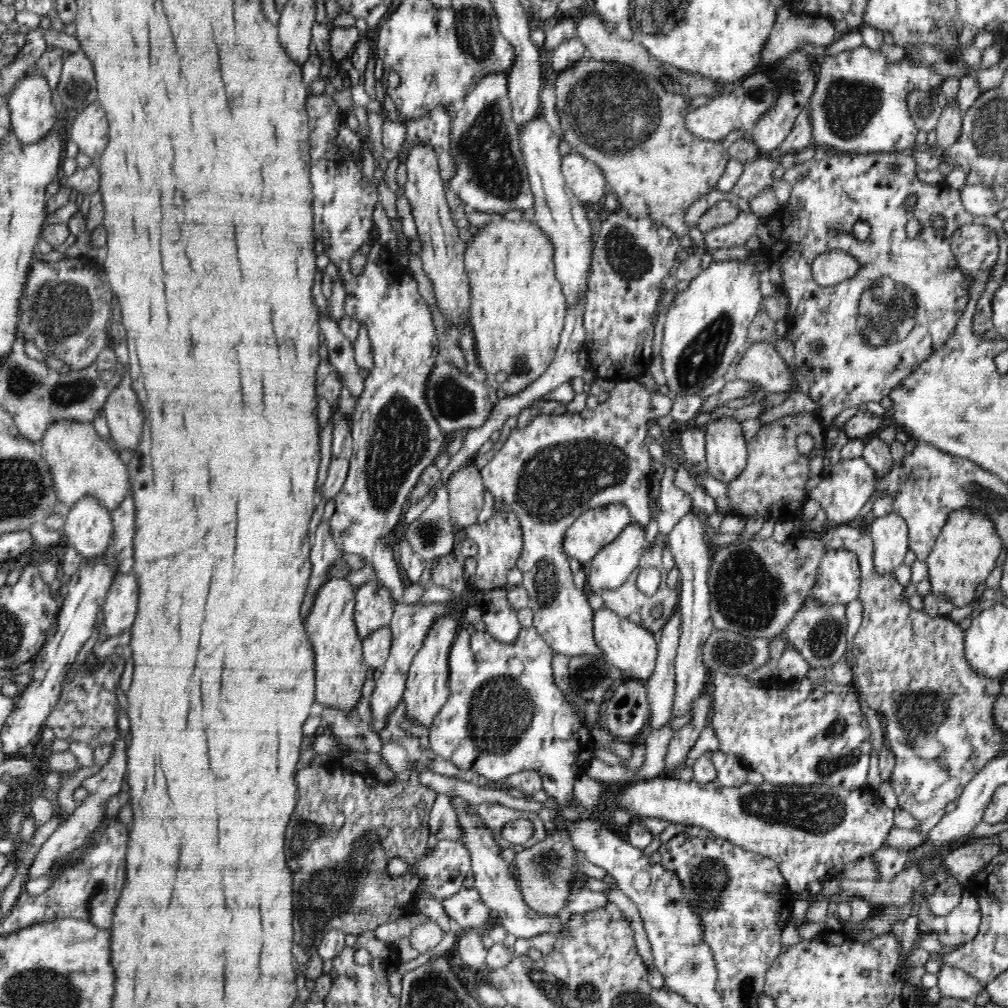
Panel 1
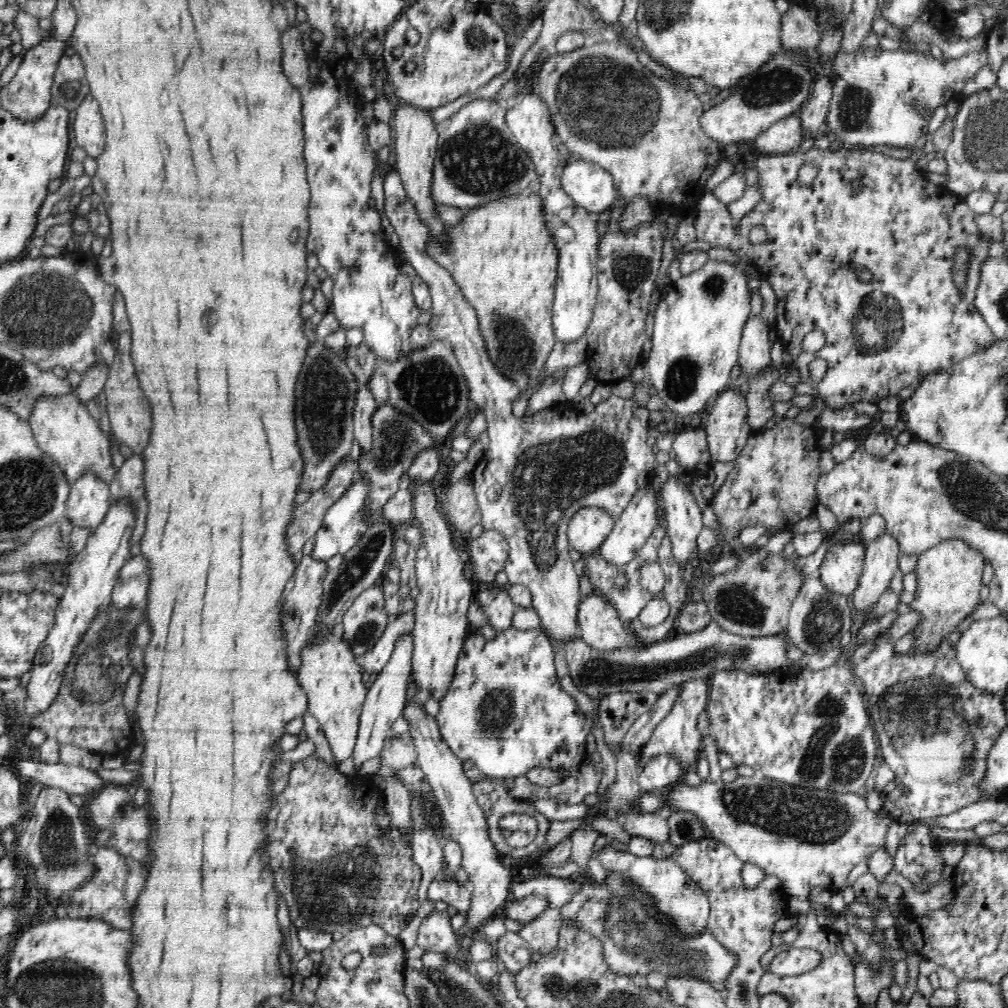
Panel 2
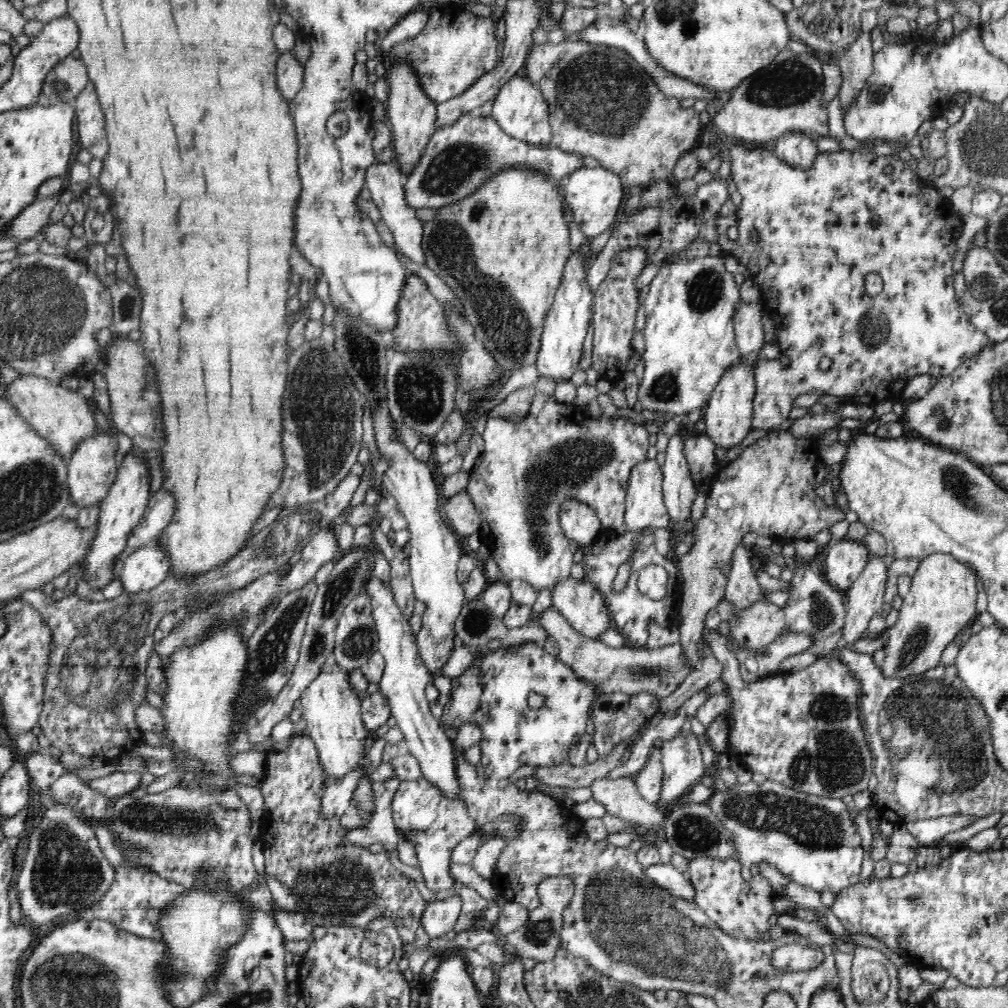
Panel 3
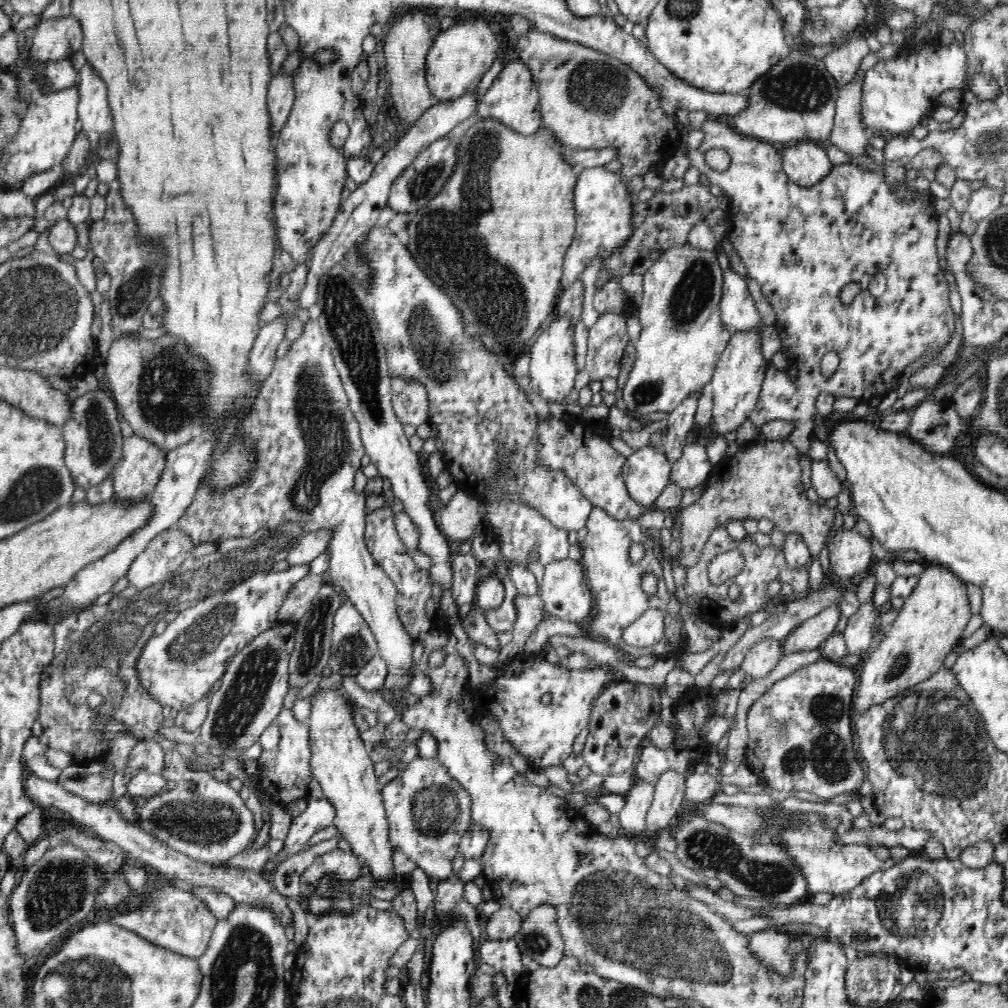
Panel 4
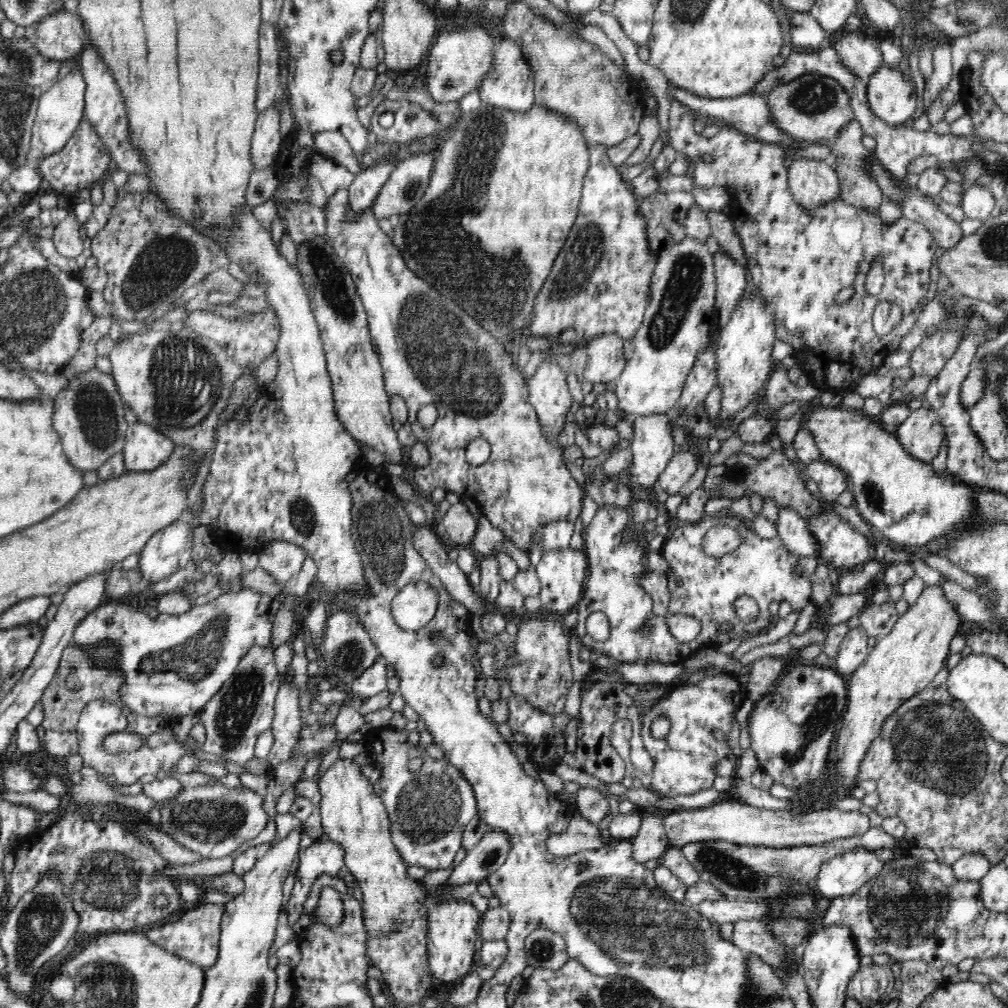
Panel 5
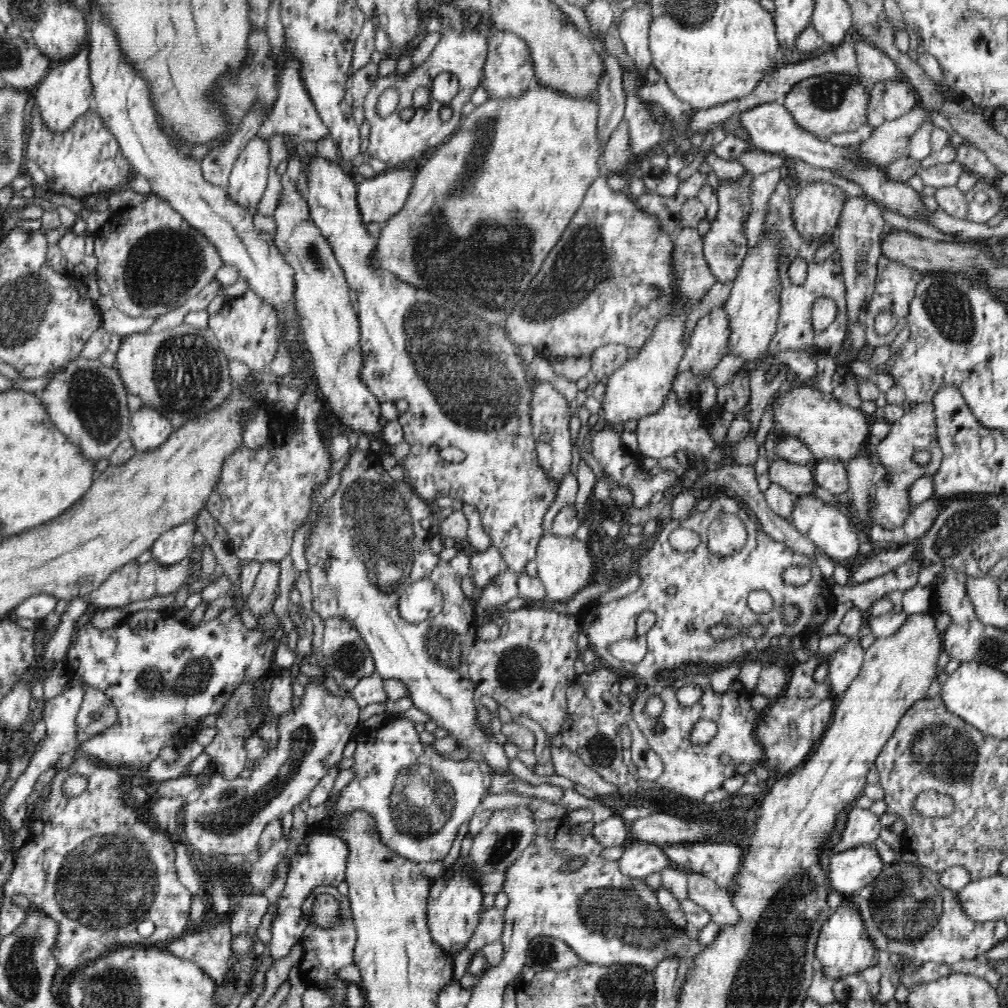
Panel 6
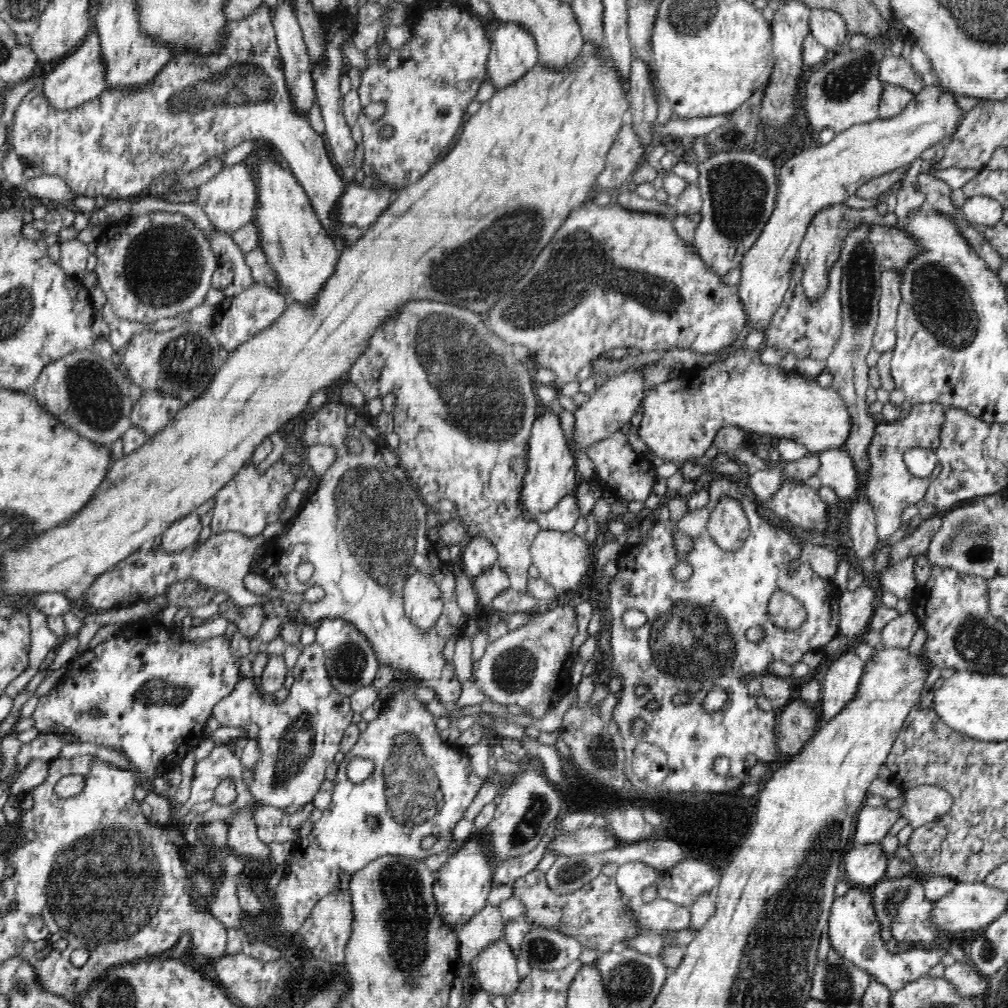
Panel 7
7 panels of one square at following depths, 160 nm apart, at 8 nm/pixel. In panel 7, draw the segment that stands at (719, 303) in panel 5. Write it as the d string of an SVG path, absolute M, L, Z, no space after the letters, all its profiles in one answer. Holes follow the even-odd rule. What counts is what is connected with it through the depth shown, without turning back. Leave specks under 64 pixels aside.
M695 143L698 188L703 198L701 221L697 223L693 244L700 258L721 277L736 268L760 236L776 204L778 180L773 160L751 150L709 153L704 144Z

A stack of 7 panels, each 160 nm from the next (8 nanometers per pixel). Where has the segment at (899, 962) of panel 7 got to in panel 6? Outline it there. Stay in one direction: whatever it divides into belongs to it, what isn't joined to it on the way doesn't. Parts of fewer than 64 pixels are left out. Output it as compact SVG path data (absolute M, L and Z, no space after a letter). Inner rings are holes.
M842 902L823 922L816 940L815 951L817 966L823 967L823 971L831 979L854 973L861 974L868 966L878 964L876 945L872 943L868 931L864 929L864 919L860 915L860 909L850 906L848 902Z

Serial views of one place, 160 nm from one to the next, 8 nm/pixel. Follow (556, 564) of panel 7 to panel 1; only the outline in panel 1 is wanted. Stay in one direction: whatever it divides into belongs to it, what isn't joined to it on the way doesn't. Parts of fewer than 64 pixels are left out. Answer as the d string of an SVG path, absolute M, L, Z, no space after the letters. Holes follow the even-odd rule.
M604 607L593 610L593 633L596 647L602 650L607 662L622 671L620 678L628 676L643 682L650 678L658 658L658 642L652 632Z

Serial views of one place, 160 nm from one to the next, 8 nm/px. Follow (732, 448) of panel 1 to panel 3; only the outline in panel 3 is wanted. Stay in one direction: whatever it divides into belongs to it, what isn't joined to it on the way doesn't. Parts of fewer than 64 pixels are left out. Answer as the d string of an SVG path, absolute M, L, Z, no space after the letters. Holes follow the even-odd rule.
M739 360L730 365L723 374L723 377L716 383L710 398L707 400L707 406L705 407L706 412L702 414L706 429L704 434L710 437L715 445L720 447L732 448L742 442L743 438L752 429L752 400L754 398L754 368L755 365L750 362L741 363Z

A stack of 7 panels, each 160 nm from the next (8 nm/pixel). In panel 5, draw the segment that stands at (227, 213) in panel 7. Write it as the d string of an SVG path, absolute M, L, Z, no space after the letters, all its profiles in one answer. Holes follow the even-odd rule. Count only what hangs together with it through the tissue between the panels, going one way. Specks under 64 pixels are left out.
M273 104L262 114L257 114L251 138L251 156L254 171L264 171L275 166L283 137L280 135L280 108Z

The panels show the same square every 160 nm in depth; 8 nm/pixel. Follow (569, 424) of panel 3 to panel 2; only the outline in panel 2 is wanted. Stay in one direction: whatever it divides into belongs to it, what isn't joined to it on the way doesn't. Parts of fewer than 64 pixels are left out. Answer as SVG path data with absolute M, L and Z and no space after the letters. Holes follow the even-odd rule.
M388 172L388 174L386 174L386 178L383 178L383 187L385 213L386 216L388 216L392 226L394 226L396 234L398 234L399 244L402 247L403 256L410 261L410 264L412 264L414 267L414 270L416 270L418 276L426 281L426 284L430 289L432 304L430 311L432 312L430 336L436 341L446 341L450 347L452 347L455 357L459 362L460 368L464 373L465 381L467 382L469 402L476 411L482 412L487 420L487 431L490 440L489 448L486 450L482 461L478 464L478 468L470 473L474 492L478 500L478 507L480 508L480 513L482 514L480 524L484 527L484 530L496 530L500 531L500 533L504 535L504 539L506 539L506 543L508 543L508 547L510 548L508 560L505 562L504 568L504 571L506 571L506 576L508 577L508 585L523 585L527 588L532 595L531 604L534 606L538 616L540 617L540 628L545 630L546 634L549 636L553 636L550 638L556 639L556 641L559 641L563 646L566 646L566 642L568 642L568 640L581 638L579 636L579 628L577 628L577 614L579 600L580 597L582 597L579 587L580 578L578 577L578 574L576 574L574 566L572 565L572 549L569 546L569 539L567 538L568 525L570 524L572 518L574 518L574 514L582 510L584 507L600 508L602 511L606 511L606 513L608 513L608 515L610 515L614 521L618 520L618 518L624 513L624 510L626 510L626 507L628 507L628 504L632 502L631 498L634 497L642 487L645 487L649 483L647 477L650 478L650 474L653 474L653 471L656 467L656 449L655 447L648 445L648 439L651 432L650 428L653 426L649 419L649 411L646 409L646 407L640 407L633 397L630 399L624 399L612 394L608 400L601 400L594 411L588 414L577 412L575 407L567 404L560 408L546 409L531 415L526 414L520 418L516 418L512 412L511 406L514 398L517 398L518 394L520 393L521 385L502 375L502 373L500 373L500 369L494 365L490 355L488 355L488 351L486 350L484 339L480 334L476 312L465 300L465 296L462 294L462 291L457 285L457 282L453 279L453 276L426 253L424 246L426 241L429 239L428 227L426 227L426 224L420 221L420 217L416 212L414 203L412 203L410 197L408 197L408 193L402 186L402 181L399 174L397 172Z

